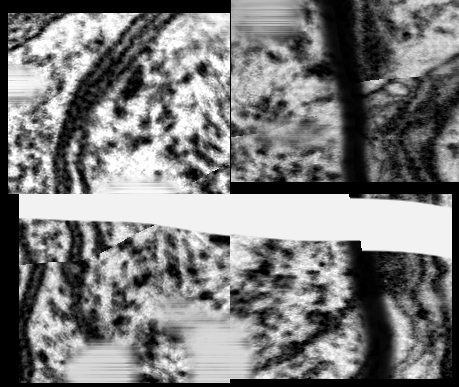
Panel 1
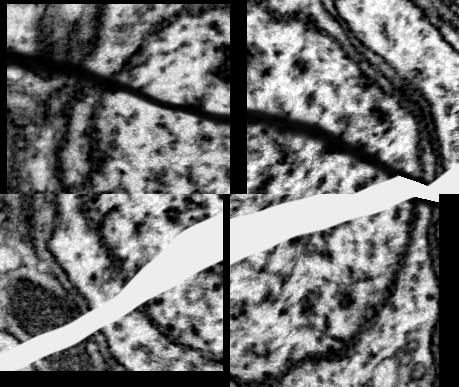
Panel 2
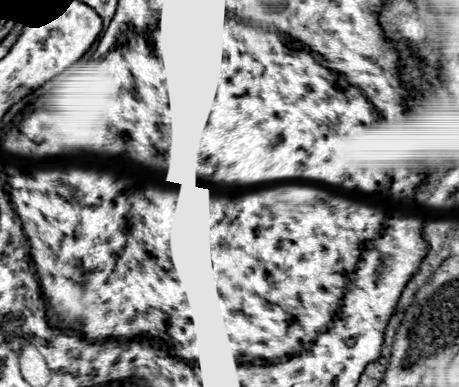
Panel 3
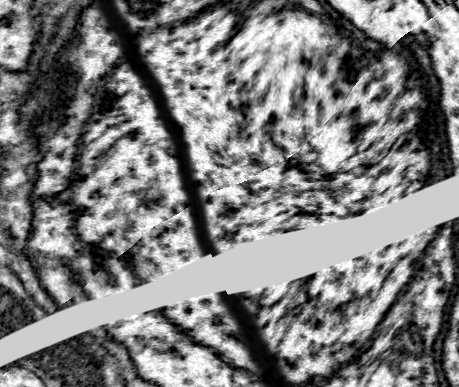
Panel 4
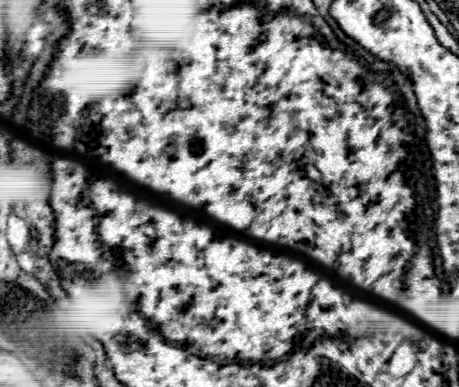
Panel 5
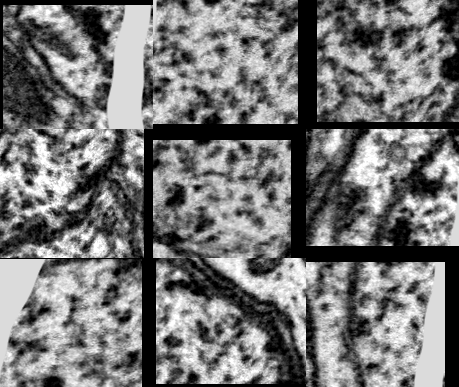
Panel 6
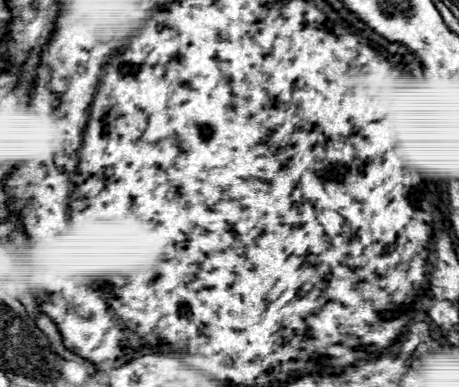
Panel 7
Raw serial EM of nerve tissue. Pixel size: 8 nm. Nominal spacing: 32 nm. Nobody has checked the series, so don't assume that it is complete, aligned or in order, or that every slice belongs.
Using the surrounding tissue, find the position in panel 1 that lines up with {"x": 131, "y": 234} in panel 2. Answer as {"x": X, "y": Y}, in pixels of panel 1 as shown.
{"x": 330, "y": 292}

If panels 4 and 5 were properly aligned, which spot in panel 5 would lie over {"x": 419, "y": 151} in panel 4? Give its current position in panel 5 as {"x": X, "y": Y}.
{"x": 404, "y": 187}

